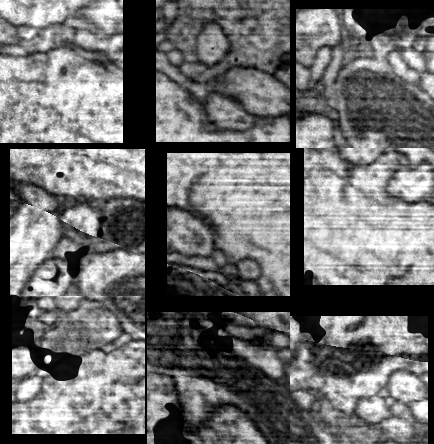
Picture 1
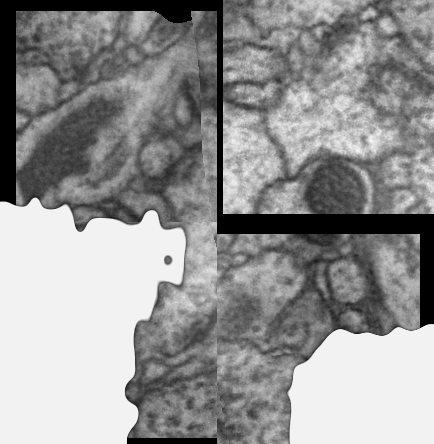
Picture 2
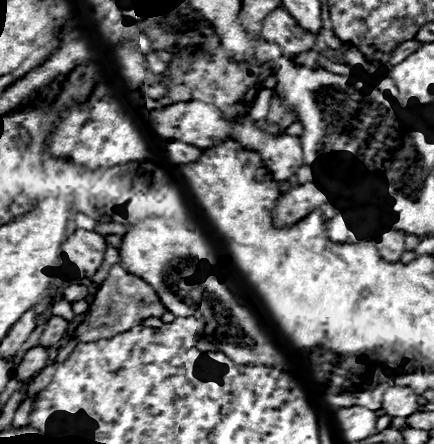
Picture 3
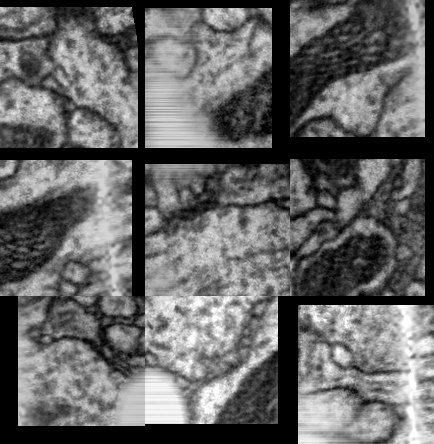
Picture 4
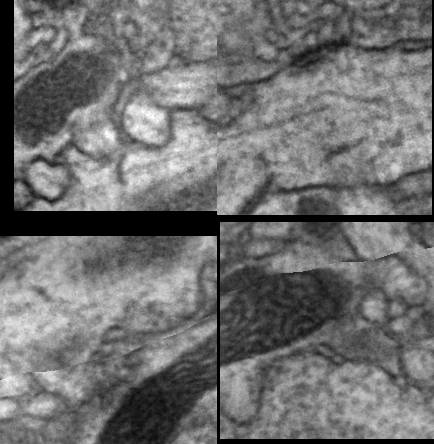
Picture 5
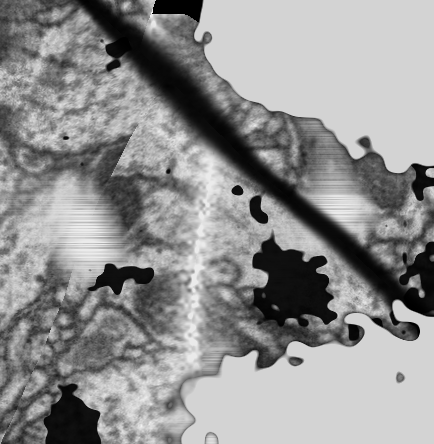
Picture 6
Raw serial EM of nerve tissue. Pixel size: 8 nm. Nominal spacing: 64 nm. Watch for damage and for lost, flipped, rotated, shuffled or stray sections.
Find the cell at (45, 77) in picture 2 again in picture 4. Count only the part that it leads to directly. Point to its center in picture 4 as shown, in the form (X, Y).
(291, 187)

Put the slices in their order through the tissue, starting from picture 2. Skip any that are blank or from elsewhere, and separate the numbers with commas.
2, 3, 6, 1, 5, 4

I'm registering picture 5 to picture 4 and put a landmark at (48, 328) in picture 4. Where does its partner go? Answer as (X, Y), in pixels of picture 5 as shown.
(341, 349)

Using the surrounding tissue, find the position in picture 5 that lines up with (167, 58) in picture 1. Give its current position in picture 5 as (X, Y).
(278, 53)

